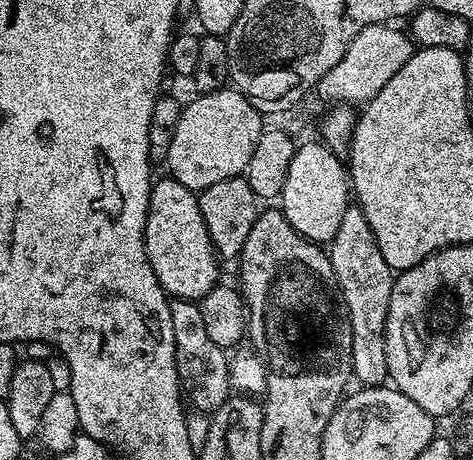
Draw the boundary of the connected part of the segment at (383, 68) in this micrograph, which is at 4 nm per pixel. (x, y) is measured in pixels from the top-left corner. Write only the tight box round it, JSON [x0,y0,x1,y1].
[315,22,414,106]

